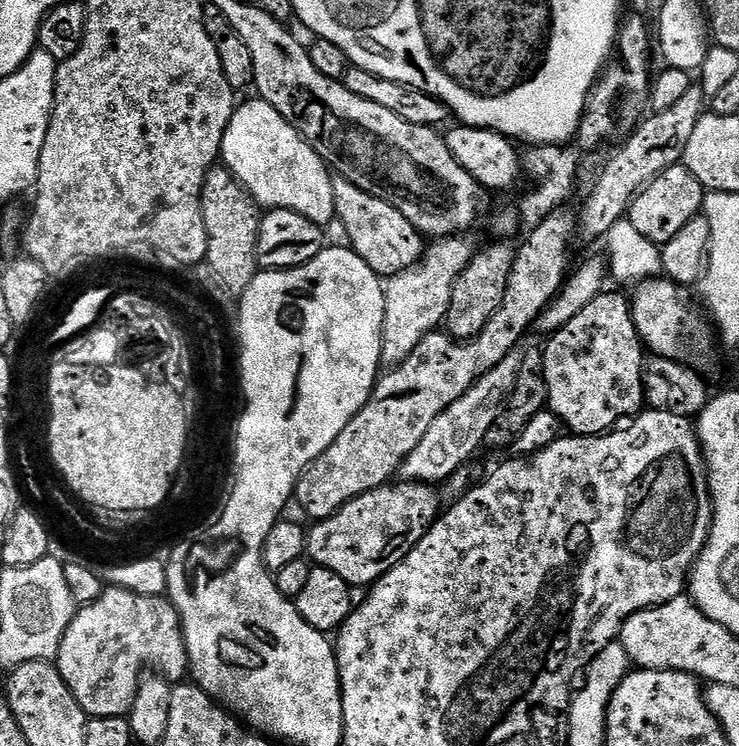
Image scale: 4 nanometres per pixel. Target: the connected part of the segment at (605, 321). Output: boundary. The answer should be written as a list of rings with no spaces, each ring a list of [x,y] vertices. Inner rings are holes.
[[[611,290],[601,292],[582,314],[551,333],[549,340],[552,341],[543,345],[548,387],[546,408],[569,433],[602,436],[645,407],[646,349],[634,326],[627,295],[619,296]]]

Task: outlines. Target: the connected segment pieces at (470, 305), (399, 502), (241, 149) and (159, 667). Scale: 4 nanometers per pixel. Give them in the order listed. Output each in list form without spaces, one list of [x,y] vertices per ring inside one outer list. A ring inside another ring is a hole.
[[[488,244],[477,251],[472,261],[456,276],[454,290],[450,294],[446,331],[454,340],[472,340],[494,318],[498,306],[506,298],[506,286],[516,261],[516,248],[508,244]]]
[[[397,482],[383,484],[380,488],[370,490],[339,508],[329,520],[315,521],[307,529],[308,546],[306,556],[317,568],[328,568],[338,578],[342,578],[353,589],[367,589],[376,583],[381,576],[398,566],[410,554],[414,546],[431,530],[441,515],[440,496],[431,484],[415,482]]]
[[[249,98],[237,107],[230,118],[230,126],[226,126],[220,155],[223,167],[240,179],[257,205],[268,210],[294,210],[321,226],[327,226],[335,217],[333,173],[300,135],[300,129],[282,118],[266,101]]]
[[[111,586],[105,587],[103,594],[94,602],[83,605],[77,611],[70,626],[66,626],[66,634],[62,634],[54,663],[66,686],[70,686],[78,706],[82,706],[82,710],[90,718],[127,716],[132,711],[132,703],[145,675],[144,668],[152,668],[148,670],[155,670],[169,682],[183,681],[190,672],[180,615],[167,595],[147,596]]]

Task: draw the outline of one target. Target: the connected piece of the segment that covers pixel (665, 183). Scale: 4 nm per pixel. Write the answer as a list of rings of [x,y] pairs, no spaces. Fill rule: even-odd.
[[[683,163],[675,164],[636,193],[628,207],[626,219],[644,237],[650,238],[650,242],[662,246],[670,242],[670,238],[674,238],[674,234],[678,234],[678,230],[682,230],[682,226],[686,226],[690,218],[701,215],[705,195],[706,189],[702,182],[698,182],[698,178],[694,178],[694,174],[690,174],[690,170]]]

